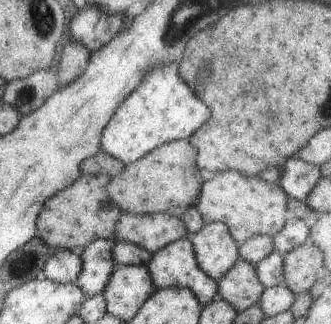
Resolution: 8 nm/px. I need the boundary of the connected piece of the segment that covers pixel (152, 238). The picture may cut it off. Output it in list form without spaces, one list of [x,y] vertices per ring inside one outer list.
[[[121,211],[115,226],[115,241],[141,246],[152,254],[189,235],[180,217],[166,213],[137,215]]]

